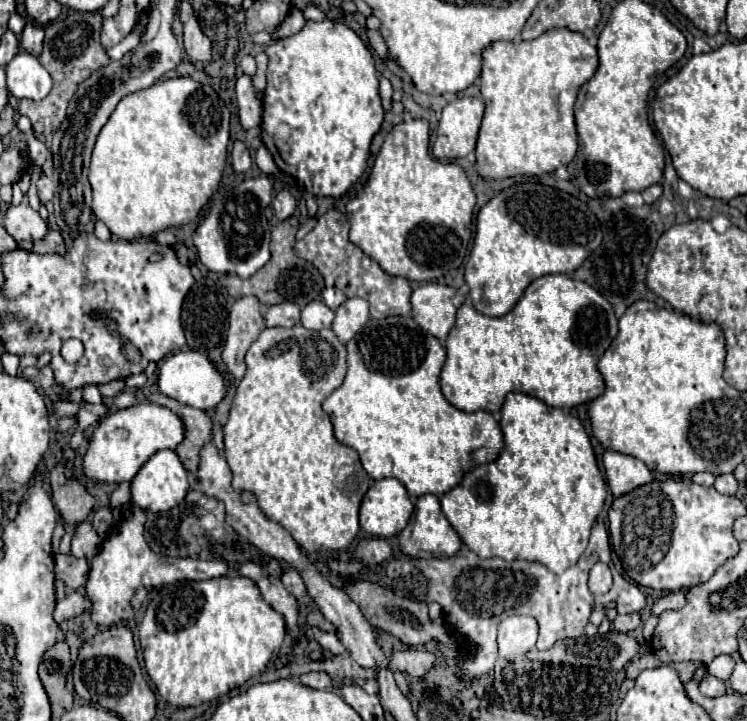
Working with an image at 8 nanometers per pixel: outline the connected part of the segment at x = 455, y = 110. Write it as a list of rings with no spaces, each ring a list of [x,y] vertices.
[[[464,96],[450,102],[442,110],[432,154],[440,160],[456,160],[474,152],[484,108],[482,98]]]

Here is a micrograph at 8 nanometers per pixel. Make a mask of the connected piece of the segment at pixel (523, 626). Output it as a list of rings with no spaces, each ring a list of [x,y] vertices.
[[[506,616],[498,628],[498,654],[500,658],[514,660],[530,652],[536,644],[538,624],[532,616]]]

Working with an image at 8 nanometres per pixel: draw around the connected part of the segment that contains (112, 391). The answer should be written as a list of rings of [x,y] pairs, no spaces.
[[[114,380],[114,382],[102,384],[102,386],[98,386],[98,388],[100,388],[100,394],[102,394],[102,396],[112,398],[112,396],[116,396],[116,394],[120,394],[120,392],[124,390],[124,380]]]

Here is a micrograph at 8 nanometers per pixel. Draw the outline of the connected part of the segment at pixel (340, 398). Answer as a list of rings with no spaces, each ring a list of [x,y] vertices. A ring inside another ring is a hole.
[[[410,316],[370,320],[348,344],[348,374],[344,384],[324,400],[324,410],[334,424],[336,438],[354,448],[370,478],[398,478],[412,496],[440,496],[476,466],[490,464],[504,450],[500,424],[490,412],[464,412],[454,408],[440,390],[440,372],[446,362],[446,348],[438,338],[424,332]]]

